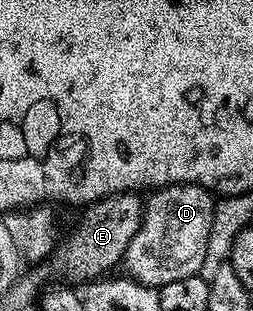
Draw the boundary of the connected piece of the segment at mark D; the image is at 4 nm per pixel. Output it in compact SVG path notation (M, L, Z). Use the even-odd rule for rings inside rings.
M166 185L149 197L152 198L147 198L138 235L130 239L130 247L124 252L122 265L128 268L127 276L153 287L197 276L210 240L217 198L211 189L200 185Z

